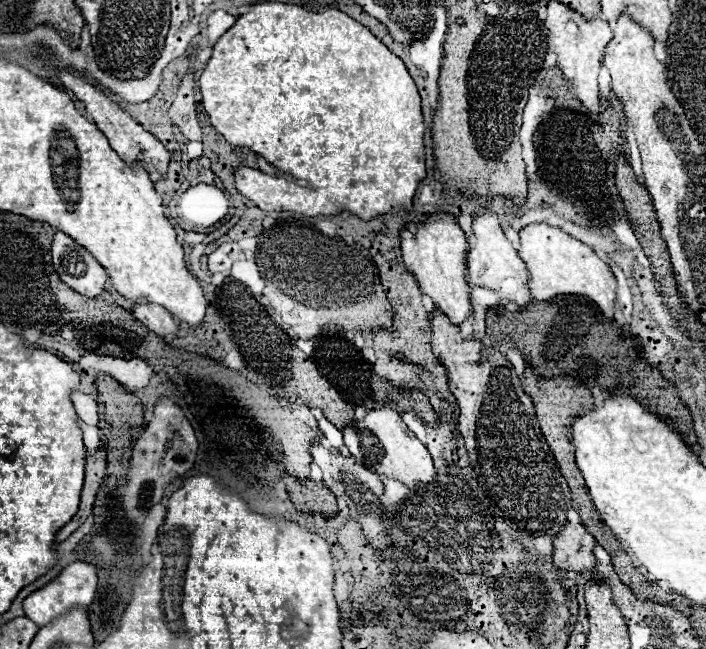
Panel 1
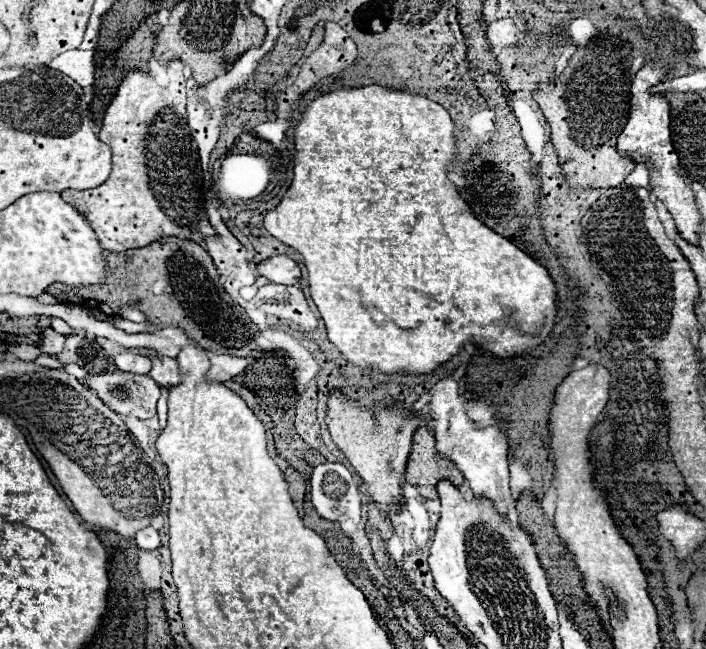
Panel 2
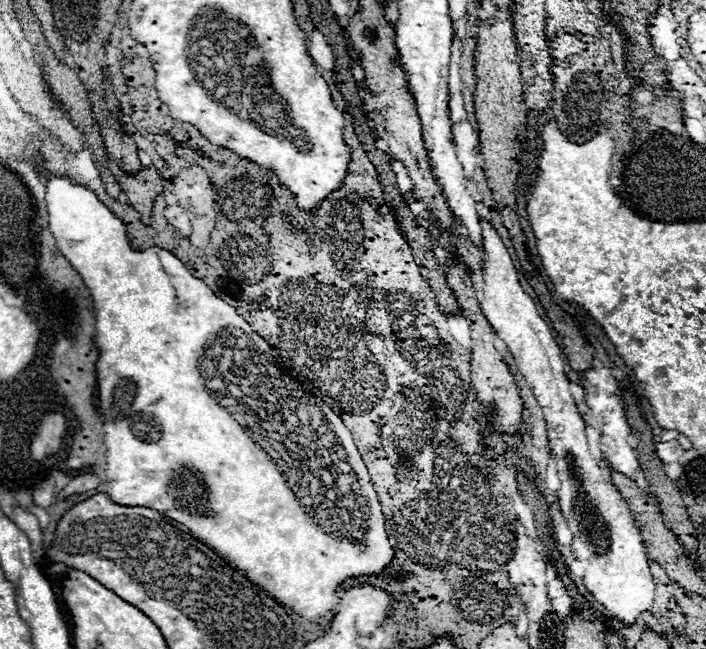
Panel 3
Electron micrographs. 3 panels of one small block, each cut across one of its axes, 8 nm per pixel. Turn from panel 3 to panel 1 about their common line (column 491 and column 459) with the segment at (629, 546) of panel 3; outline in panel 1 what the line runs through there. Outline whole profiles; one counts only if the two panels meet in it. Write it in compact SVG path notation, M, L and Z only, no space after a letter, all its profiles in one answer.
M448 212L430 214L424 222L418 222L414 226L416 226L416 234L410 234L408 226L400 228L400 248L402 248L404 264L416 276L422 294L430 296L434 304L442 312L446 312L446 316L454 324L462 324L462 320L472 312L470 288L464 280L464 272L466 272L464 262L466 262L466 248L468 248L466 236L458 220L454 218L454 214Z

